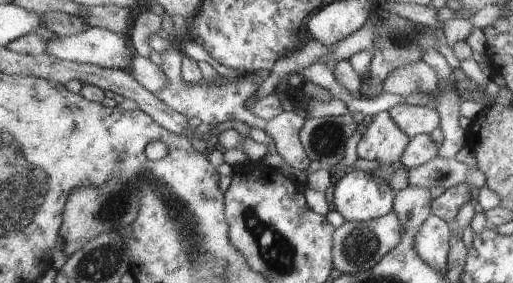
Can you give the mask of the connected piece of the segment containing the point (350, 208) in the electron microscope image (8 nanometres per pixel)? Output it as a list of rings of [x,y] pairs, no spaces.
[[[353,169],[334,185],[333,204],[346,221],[366,222],[394,211],[396,195],[376,174]]]

